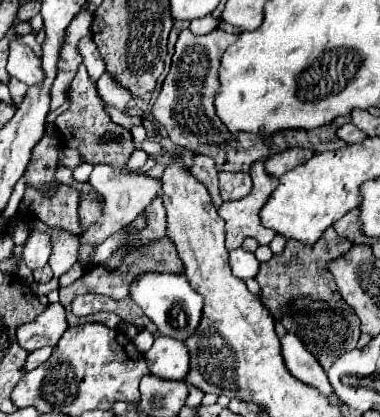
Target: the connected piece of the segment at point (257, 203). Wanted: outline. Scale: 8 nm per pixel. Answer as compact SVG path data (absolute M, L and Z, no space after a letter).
M265 159L253 163L249 173L253 177L253 191L241 201L231 201L231 203L225 201L219 207L219 215L225 221L227 249L241 247L245 237L255 237L261 245L269 245L269 241L277 235L273 229L263 227L259 211L269 201L279 179L267 173Z

